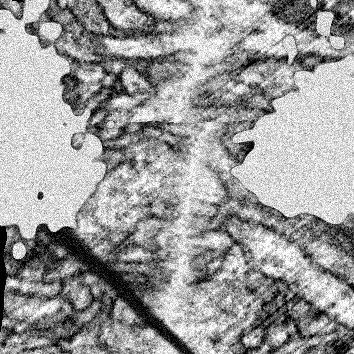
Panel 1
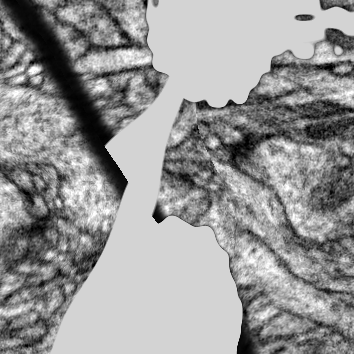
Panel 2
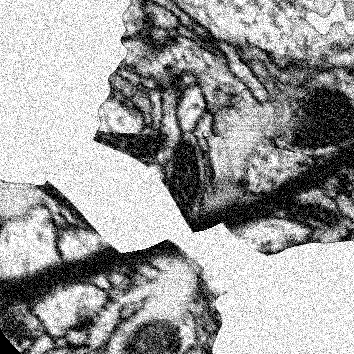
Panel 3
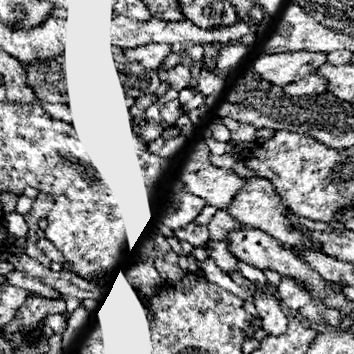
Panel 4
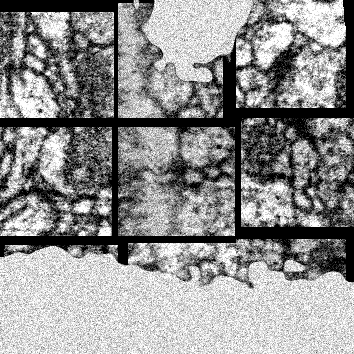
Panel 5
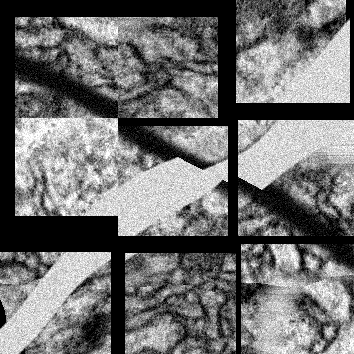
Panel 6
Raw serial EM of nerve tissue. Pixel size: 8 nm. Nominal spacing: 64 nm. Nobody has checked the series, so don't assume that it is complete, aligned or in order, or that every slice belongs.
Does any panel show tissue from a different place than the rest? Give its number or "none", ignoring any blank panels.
3

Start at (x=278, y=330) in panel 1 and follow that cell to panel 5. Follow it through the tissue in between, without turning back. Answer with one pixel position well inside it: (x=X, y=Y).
(x=271, y=40)

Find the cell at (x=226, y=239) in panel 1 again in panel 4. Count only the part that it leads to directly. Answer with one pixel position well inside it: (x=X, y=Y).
(x=195, y=235)

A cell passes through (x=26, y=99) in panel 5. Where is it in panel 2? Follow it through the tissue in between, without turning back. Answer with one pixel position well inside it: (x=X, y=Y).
(x=269, y=83)

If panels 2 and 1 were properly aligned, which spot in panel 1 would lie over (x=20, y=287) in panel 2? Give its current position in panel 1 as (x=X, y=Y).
(x=40, y=284)

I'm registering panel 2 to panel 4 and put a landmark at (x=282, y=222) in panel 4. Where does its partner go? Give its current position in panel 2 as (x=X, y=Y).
(x=284, y=240)

